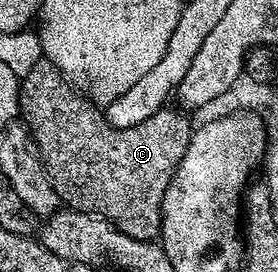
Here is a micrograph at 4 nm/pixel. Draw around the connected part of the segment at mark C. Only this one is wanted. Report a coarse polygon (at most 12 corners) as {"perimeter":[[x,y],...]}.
{"perimeter":[[47,58],[22,125],[60,203],[158,239],[193,133],[164,108],[118,130]]}

